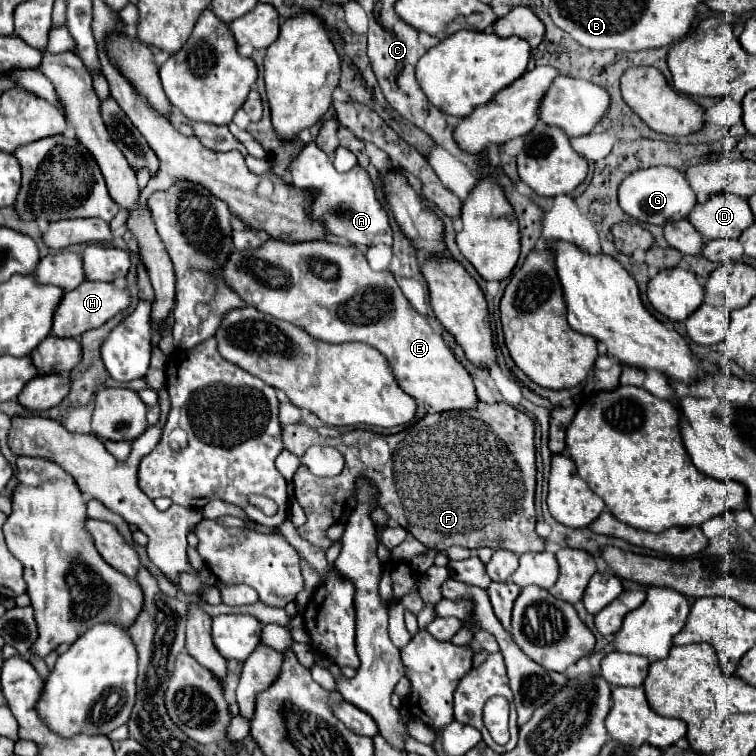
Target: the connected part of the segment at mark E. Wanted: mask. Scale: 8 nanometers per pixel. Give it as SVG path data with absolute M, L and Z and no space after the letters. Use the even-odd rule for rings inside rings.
M270 238L268 242L260 244L260 248L234 250L228 256L228 262L224 262L224 266L218 270L218 276L224 278L228 286L236 290L236 294L248 306L254 306L260 312L266 312L278 320L296 324L316 340L332 344L366 342L374 346L386 356L398 386L412 398L430 406L432 410L444 412L444 410L464 410L476 406L478 398L474 394L474 382L466 372L466 368L454 358L442 336L430 328L426 316L418 314L410 306L400 286L396 284L394 276L388 272L374 272L368 266L366 256L358 248L320 240L292 244Z

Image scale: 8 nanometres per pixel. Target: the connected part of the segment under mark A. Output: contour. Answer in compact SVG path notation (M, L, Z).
M310 142L292 160L290 172L294 186L318 190L312 216L326 222L326 228L330 228L332 234L344 236L346 240L350 240L350 244L366 244L366 246L374 246L380 242L392 244L392 228L388 222L388 214L376 200L370 176L360 166L354 166L350 172L340 174L334 168L332 158L324 154L314 142Z

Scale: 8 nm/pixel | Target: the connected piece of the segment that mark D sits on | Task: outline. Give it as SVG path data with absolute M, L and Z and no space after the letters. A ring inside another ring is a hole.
M716 194L708 202L698 204L688 220L704 240L740 238L740 234L754 224L754 214L748 200L736 194Z

